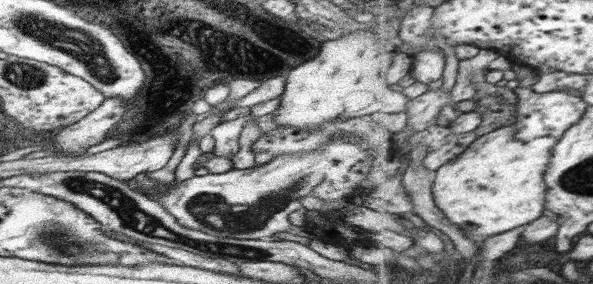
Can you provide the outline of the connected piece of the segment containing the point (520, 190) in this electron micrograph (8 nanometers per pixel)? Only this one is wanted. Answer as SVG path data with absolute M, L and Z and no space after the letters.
M516 102L515 122L494 129L478 137L460 156L441 166L435 173L433 191L435 202L456 224L474 232L476 236L500 234L524 224L538 220L546 212L546 194L549 192L545 174L552 160L555 146L554 138L544 136L542 140L522 140L518 136L518 104Z

